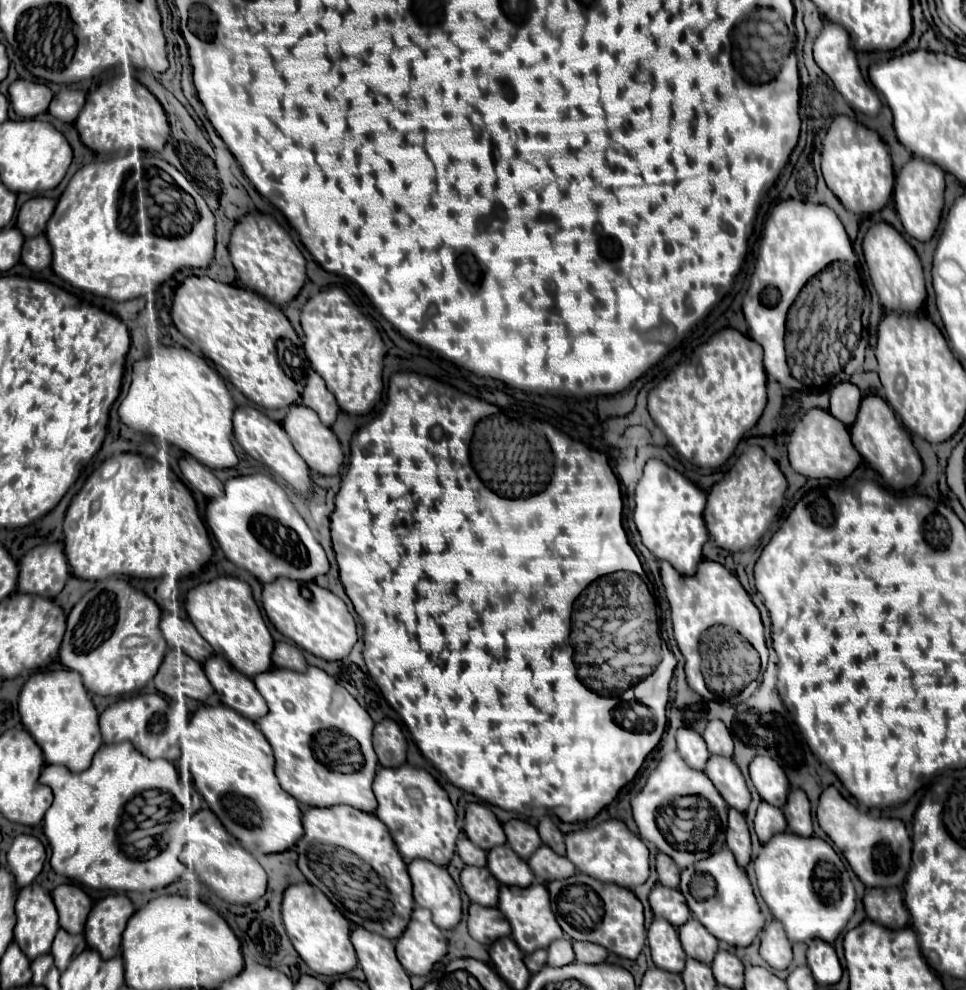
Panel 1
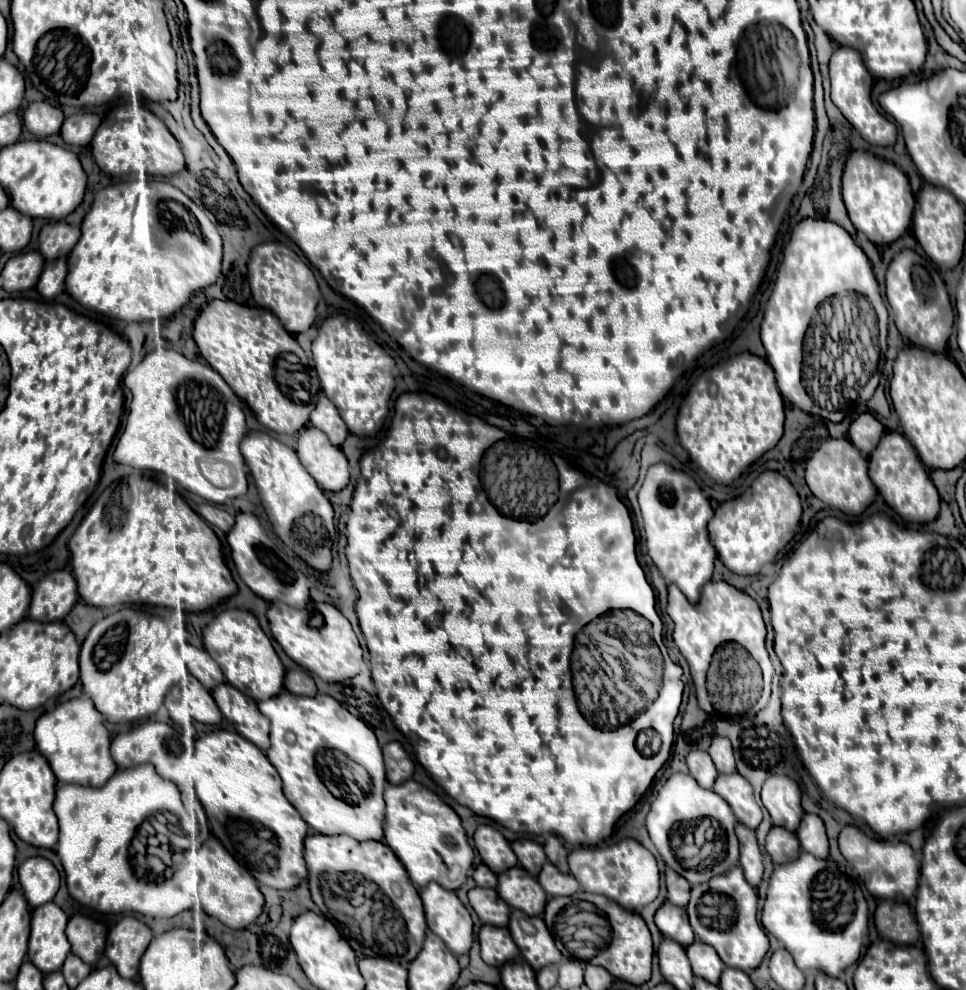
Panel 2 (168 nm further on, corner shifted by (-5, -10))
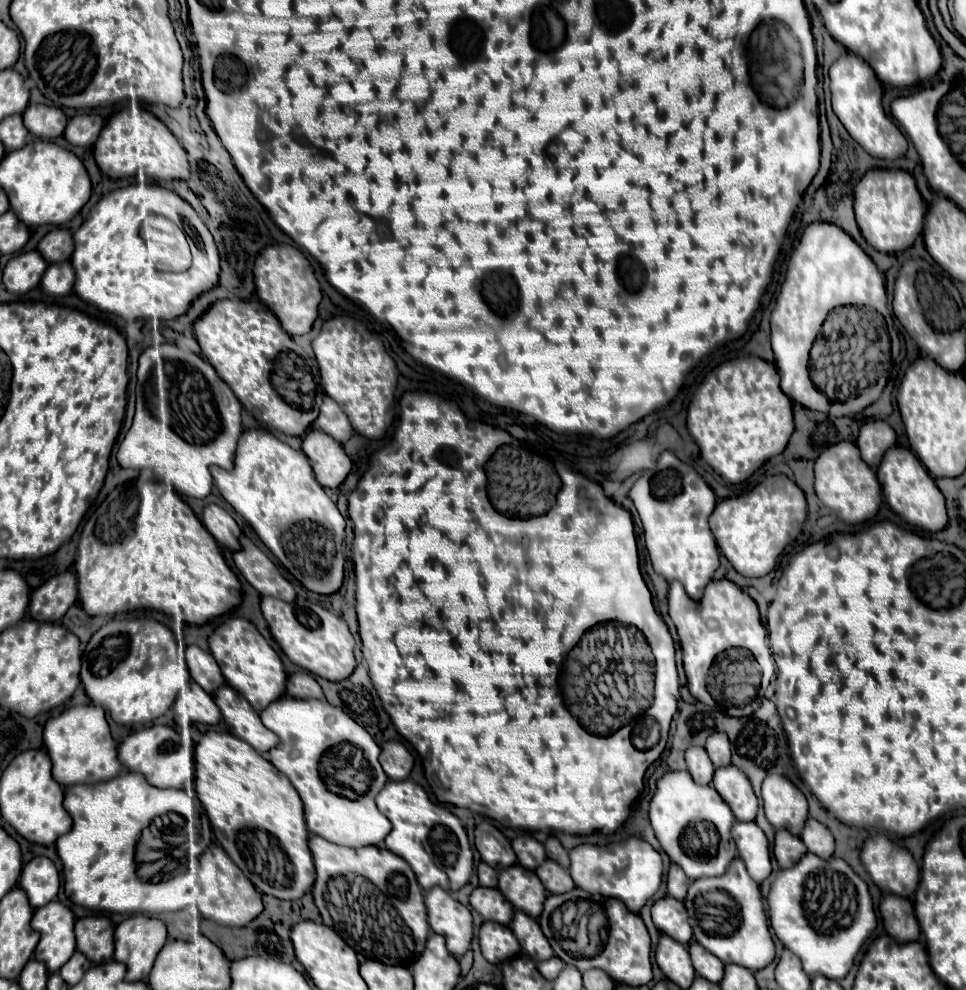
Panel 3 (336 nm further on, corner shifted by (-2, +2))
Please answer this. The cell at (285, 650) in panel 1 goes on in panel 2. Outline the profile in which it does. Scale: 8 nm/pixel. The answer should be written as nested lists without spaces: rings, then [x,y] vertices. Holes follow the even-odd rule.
[[[289,670],[285,674],[285,688],[291,694],[299,694],[299,696],[315,696],[317,694],[317,686],[315,686],[311,674],[305,670]]]

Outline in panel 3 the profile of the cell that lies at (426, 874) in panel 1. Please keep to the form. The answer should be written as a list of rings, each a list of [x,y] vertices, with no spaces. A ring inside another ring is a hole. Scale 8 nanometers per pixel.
[[[438,886],[426,890],[424,898],[432,930],[446,938],[446,946],[454,958],[464,956],[474,936],[470,910],[462,906],[458,900],[454,900],[450,892]]]

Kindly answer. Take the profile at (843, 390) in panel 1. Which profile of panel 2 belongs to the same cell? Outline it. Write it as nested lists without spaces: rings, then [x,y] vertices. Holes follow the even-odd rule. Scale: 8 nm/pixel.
[[[871,412],[857,414],[849,424],[849,440],[861,450],[863,456],[871,454],[883,432],[883,424]]]

